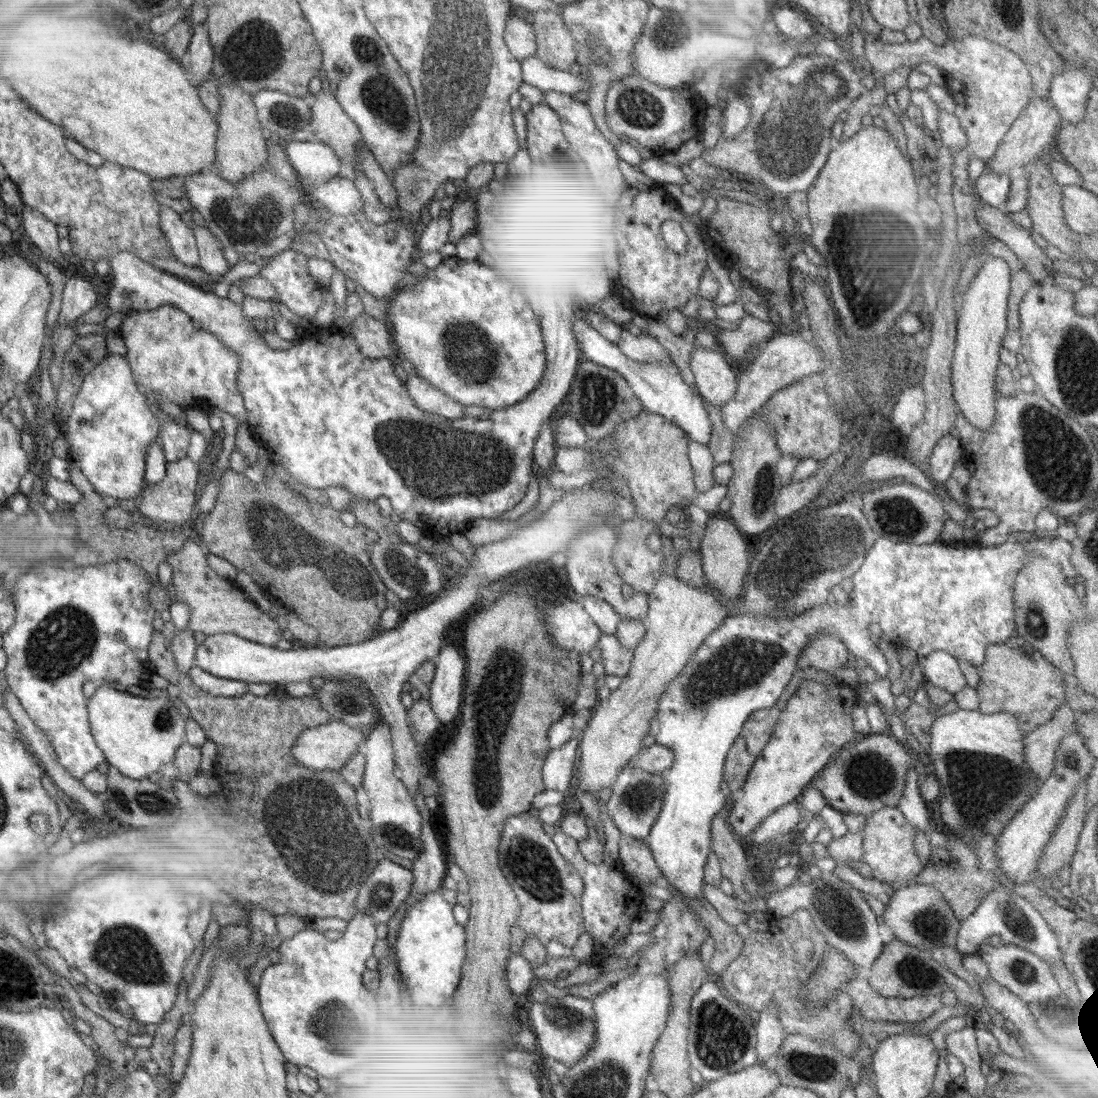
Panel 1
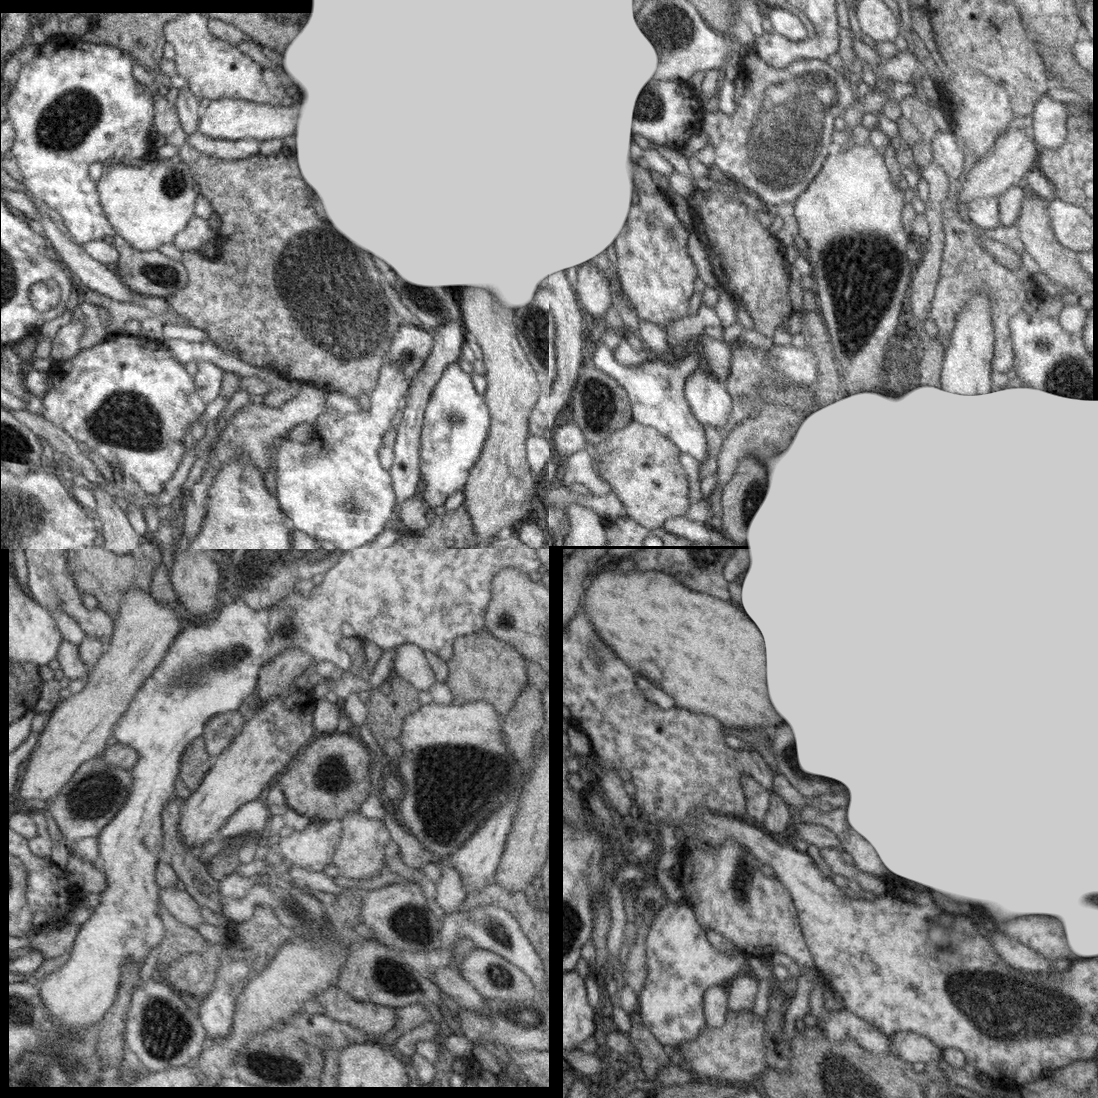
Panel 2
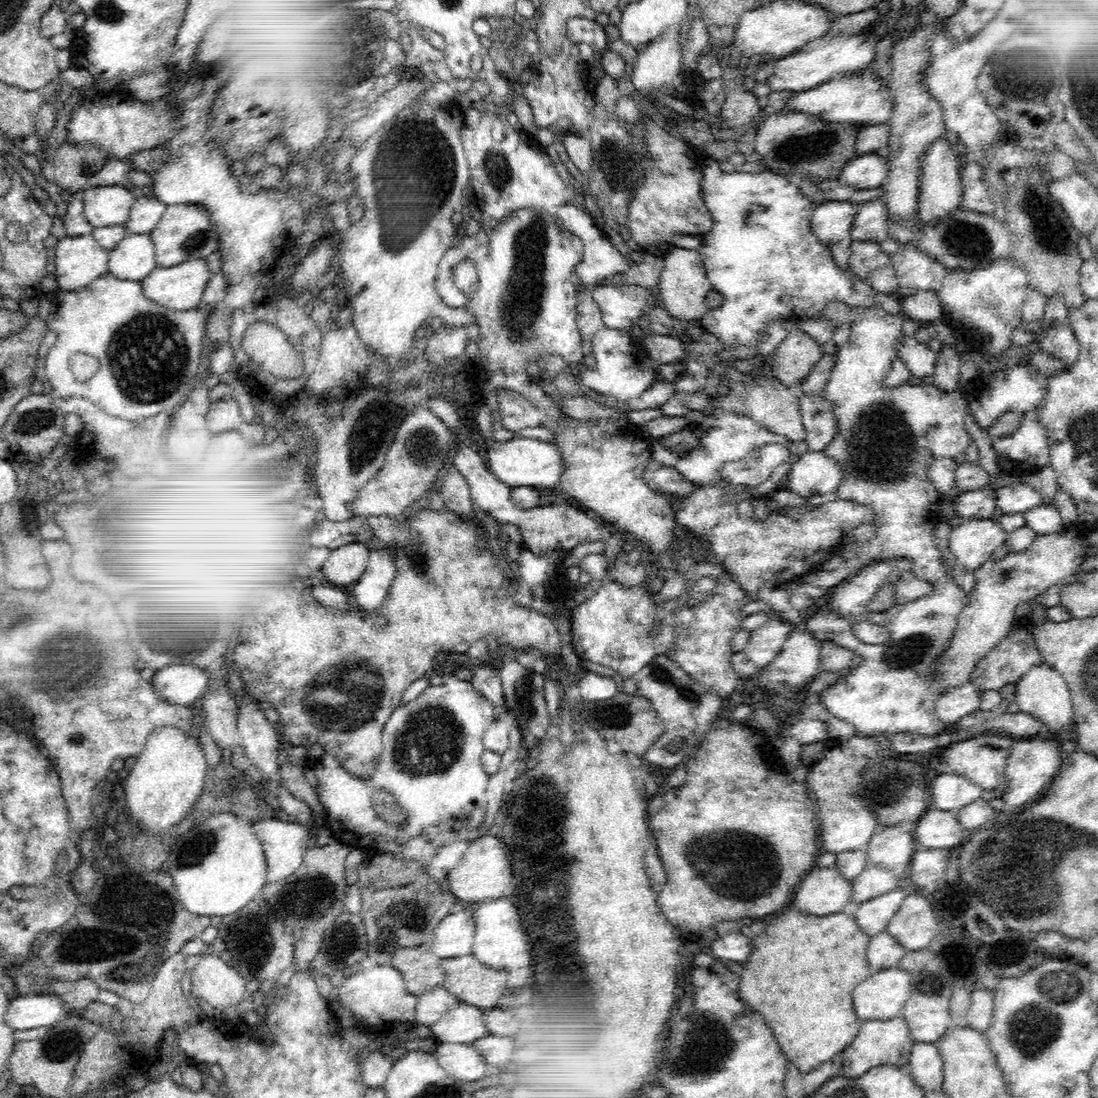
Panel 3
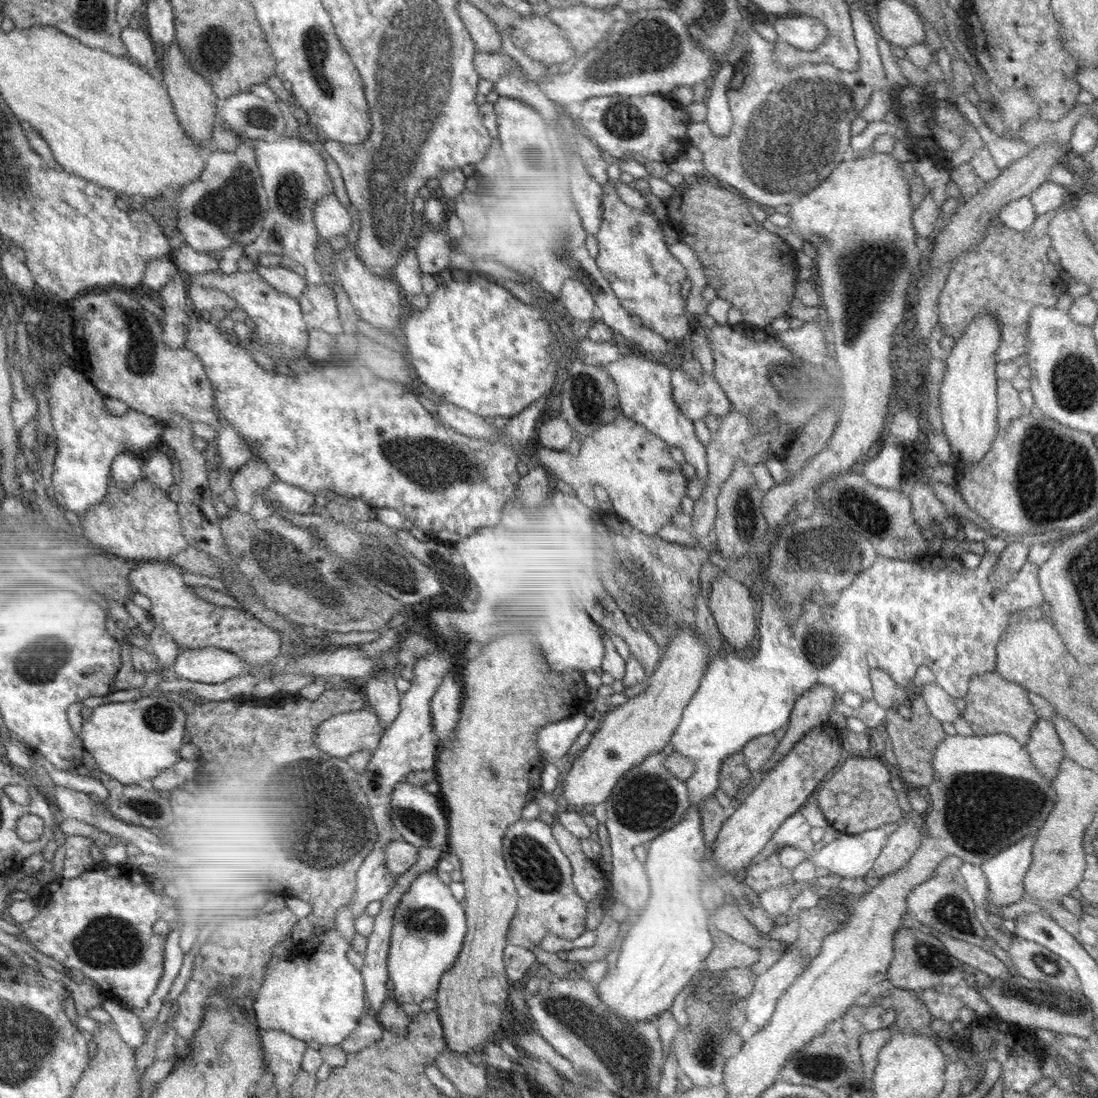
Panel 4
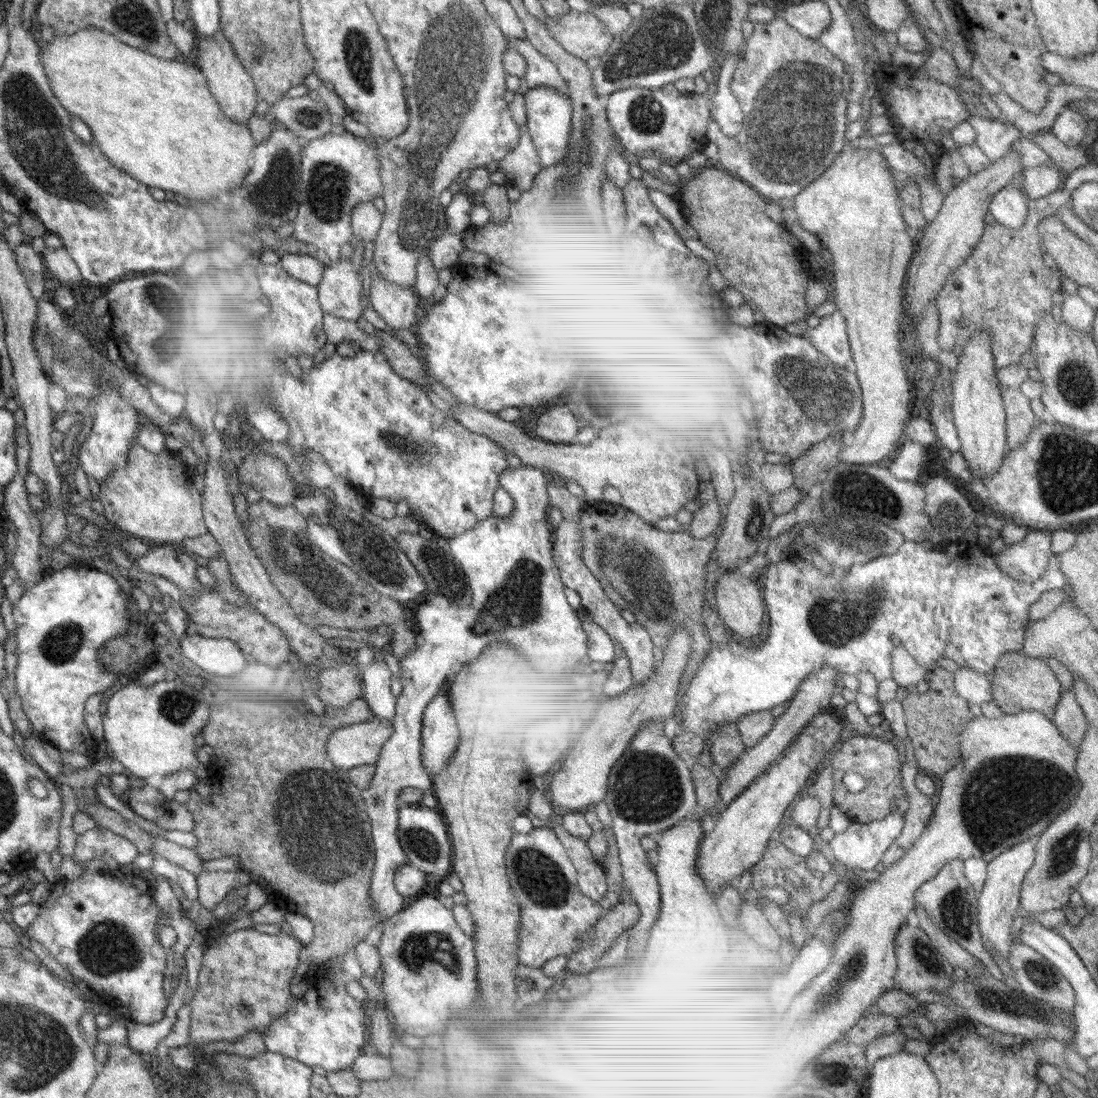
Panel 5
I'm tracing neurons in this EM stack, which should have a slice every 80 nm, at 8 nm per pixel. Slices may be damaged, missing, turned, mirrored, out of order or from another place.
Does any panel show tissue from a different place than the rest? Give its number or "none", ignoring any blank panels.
3

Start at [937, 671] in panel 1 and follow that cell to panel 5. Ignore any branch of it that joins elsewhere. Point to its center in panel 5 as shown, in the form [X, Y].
[976, 689]

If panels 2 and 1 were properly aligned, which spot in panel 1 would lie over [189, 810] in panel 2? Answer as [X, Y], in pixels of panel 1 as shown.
[736, 811]

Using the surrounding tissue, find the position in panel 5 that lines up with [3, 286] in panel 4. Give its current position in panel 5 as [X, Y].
[41, 272]

